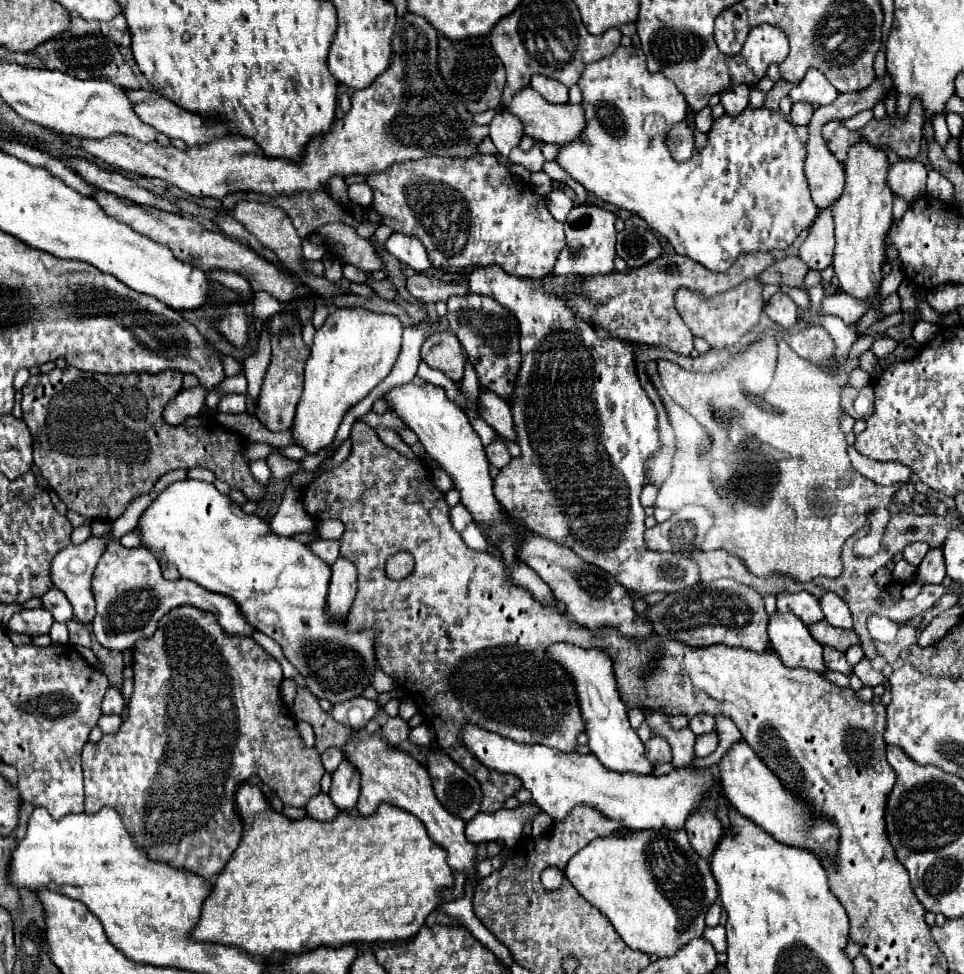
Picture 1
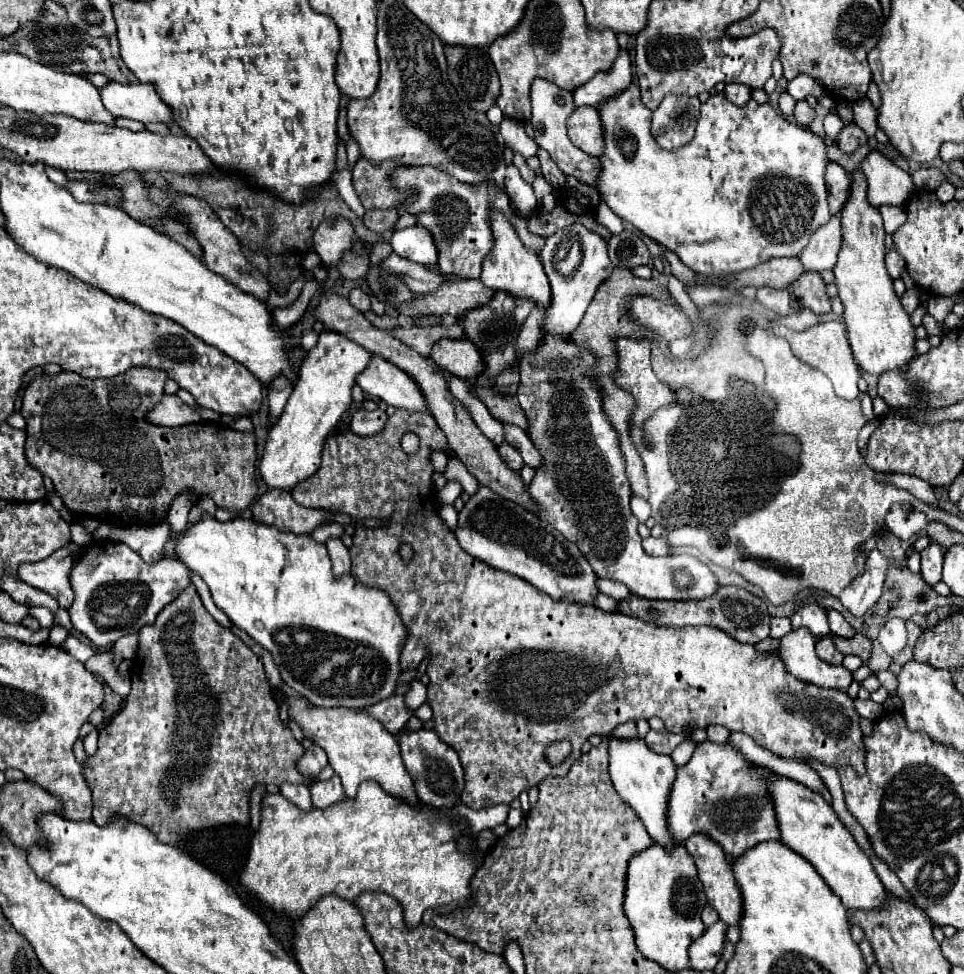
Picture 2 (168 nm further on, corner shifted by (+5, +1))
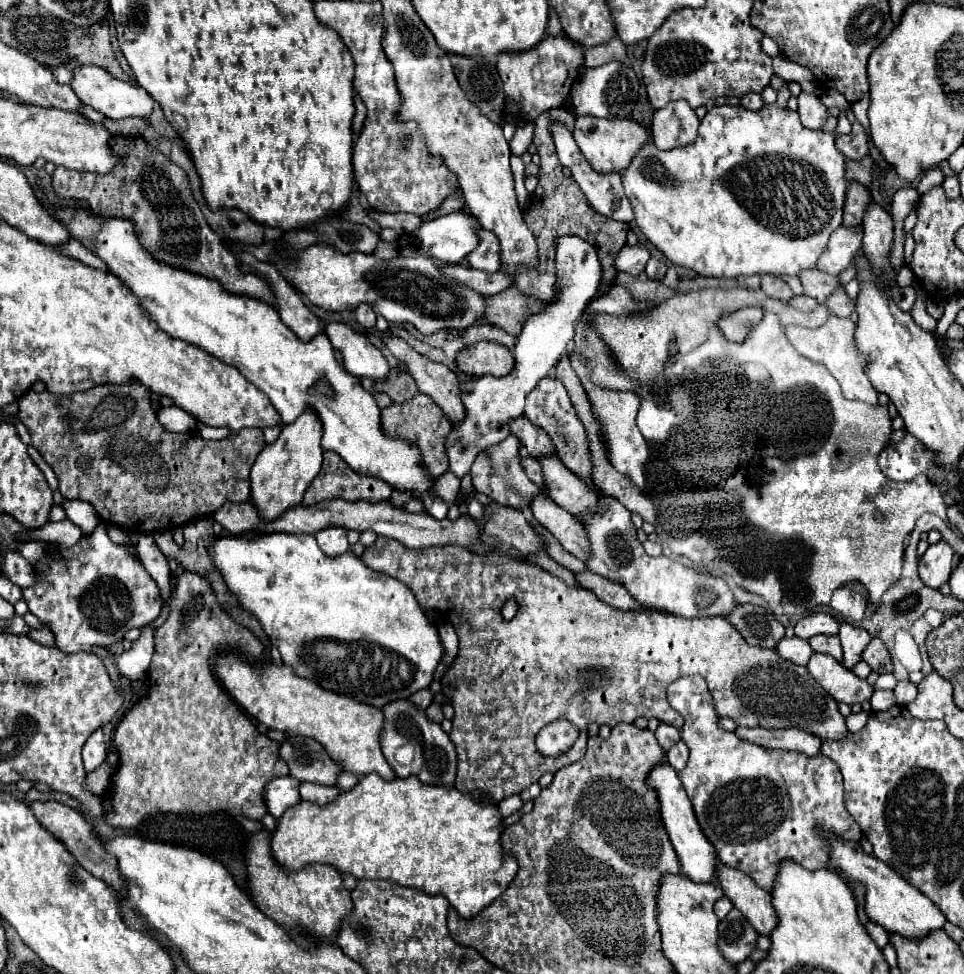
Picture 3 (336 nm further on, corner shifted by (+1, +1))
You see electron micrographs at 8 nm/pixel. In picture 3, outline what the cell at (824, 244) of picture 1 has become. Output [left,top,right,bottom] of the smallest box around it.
[816,225,862,275]

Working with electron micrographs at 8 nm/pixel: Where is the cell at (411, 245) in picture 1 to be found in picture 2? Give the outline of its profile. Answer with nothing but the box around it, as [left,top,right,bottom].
[392,227,438,265]

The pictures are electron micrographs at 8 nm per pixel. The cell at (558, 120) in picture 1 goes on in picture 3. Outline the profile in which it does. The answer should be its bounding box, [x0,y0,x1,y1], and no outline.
[572,115,650,173]

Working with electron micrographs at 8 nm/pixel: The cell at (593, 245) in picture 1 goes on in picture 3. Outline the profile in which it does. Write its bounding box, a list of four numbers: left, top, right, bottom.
[446,235,602,479]

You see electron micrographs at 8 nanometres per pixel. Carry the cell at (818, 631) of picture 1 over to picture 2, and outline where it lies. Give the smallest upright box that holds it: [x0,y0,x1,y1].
[834,633,872,663]

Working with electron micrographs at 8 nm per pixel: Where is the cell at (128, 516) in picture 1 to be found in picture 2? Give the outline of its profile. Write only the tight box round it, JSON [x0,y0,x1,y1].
[18,543,82,609]

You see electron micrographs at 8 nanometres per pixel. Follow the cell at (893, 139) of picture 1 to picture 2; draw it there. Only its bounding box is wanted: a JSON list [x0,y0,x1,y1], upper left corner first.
[836,125,866,153]

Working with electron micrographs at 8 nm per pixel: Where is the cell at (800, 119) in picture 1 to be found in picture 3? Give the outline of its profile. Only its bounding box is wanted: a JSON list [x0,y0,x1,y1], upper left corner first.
[798,93,828,129]

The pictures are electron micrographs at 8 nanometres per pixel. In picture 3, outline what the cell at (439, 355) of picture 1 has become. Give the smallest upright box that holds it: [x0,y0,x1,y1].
[456,341,514,377]

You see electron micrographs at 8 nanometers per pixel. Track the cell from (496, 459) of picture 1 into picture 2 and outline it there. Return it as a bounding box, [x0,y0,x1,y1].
[498,445,524,471]

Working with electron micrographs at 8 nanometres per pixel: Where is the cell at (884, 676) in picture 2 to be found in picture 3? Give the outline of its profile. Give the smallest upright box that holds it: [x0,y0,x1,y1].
[894,681,916,705]

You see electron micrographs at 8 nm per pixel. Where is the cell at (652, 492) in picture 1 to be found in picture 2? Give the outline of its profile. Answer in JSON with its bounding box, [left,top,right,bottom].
[630,497,650,523]

